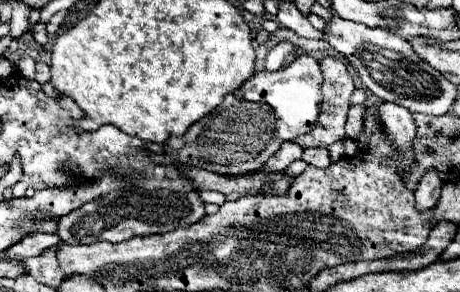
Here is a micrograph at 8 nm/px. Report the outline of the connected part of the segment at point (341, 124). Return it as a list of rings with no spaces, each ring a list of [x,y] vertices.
[[[323,58],[321,60],[321,72],[323,72],[323,104],[321,104],[321,112],[317,118],[317,124],[313,126],[311,132],[295,138],[293,142],[297,142],[301,148],[329,148],[333,142],[343,140],[345,138],[345,120],[347,120],[347,110],[349,110],[349,98],[355,90],[353,78],[347,72],[347,64],[337,60],[337,58]]]

